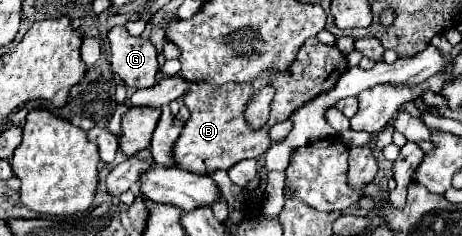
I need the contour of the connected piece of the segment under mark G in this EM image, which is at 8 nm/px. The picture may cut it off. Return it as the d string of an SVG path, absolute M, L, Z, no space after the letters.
M112 27L108 31L110 65L112 71L130 87L144 89L156 85L158 59L156 47L142 37L132 37L126 27Z

